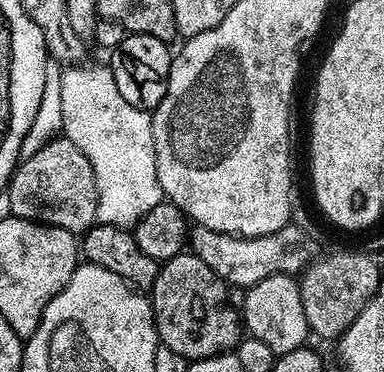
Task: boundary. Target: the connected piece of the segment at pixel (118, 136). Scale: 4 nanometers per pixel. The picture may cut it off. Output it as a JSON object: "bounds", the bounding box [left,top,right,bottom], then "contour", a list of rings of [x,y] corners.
{"bounds":[59,64,164,228],"contour":[[[71,64],[60,76],[59,106],[63,109],[62,133],[89,160],[93,168],[93,176],[97,184],[97,216],[96,223],[101,226],[122,226],[134,228],[147,212],[164,201],[163,189],[157,180],[157,160],[153,144],[153,128],[151,114],[146,110],[133,108],[121,92],[117,92],[117,80],[113,80],[110,65],[87,66],[88,64]]]}

